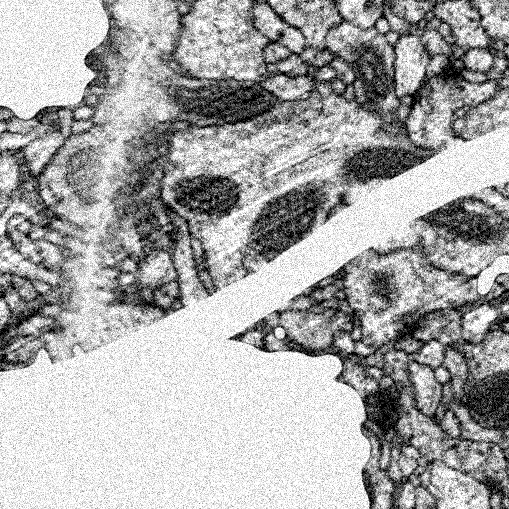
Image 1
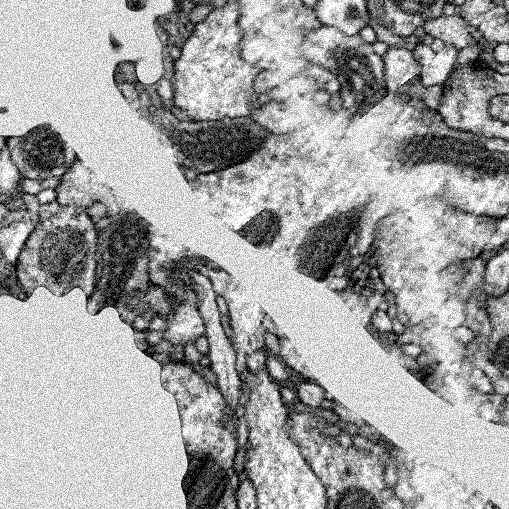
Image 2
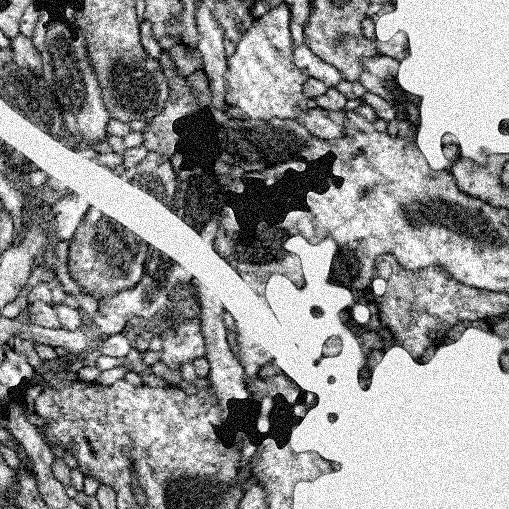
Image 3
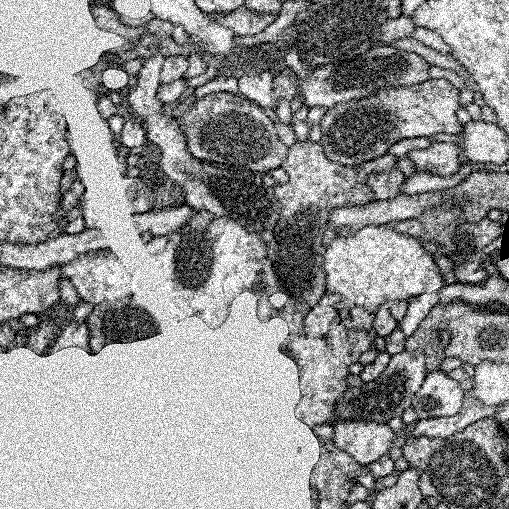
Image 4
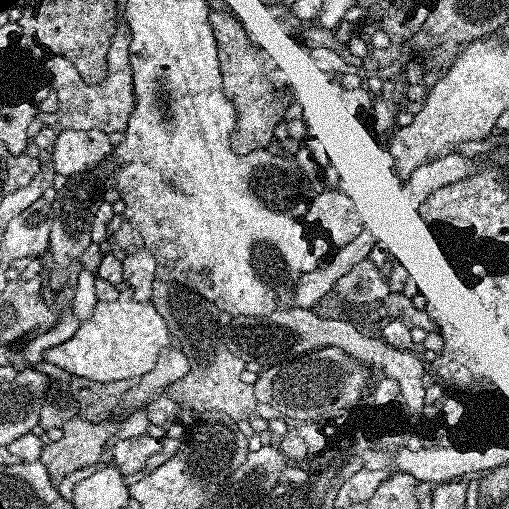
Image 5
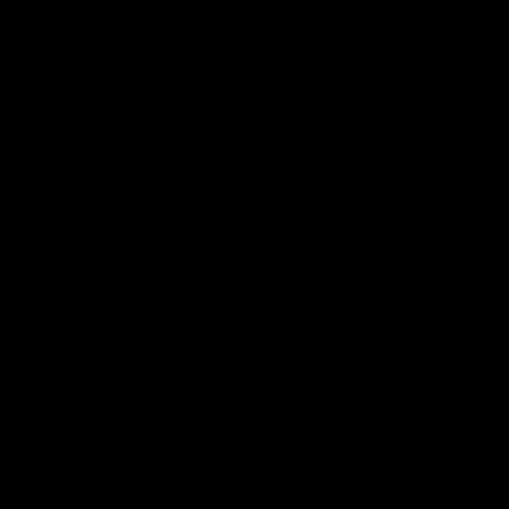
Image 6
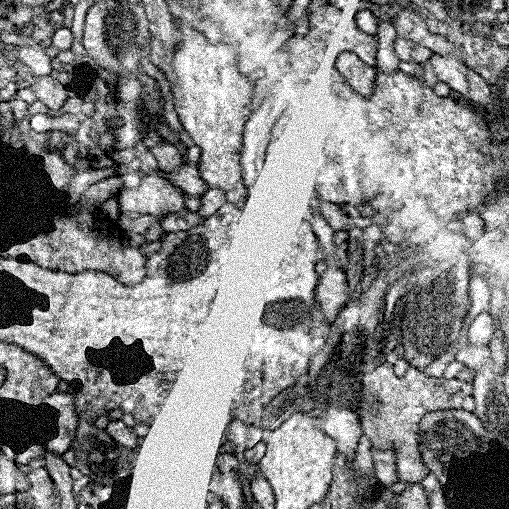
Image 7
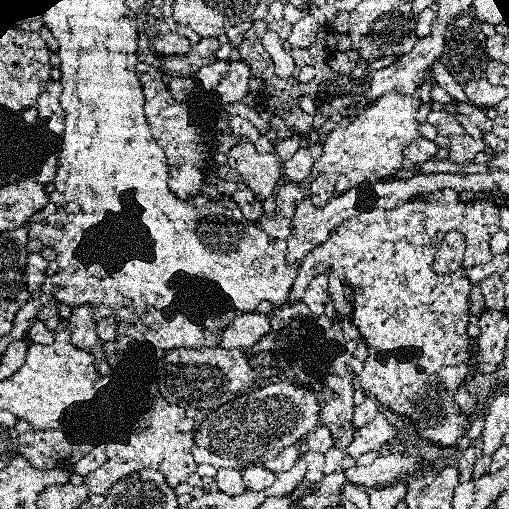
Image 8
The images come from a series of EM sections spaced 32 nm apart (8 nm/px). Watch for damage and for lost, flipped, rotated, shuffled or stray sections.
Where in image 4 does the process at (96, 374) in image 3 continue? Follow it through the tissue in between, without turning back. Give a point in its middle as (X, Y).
(104, 108)

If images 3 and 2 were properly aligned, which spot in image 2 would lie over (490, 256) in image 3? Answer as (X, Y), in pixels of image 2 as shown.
(490, 182)

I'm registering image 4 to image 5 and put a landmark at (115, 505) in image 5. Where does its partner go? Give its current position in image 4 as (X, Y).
(478, 125)

